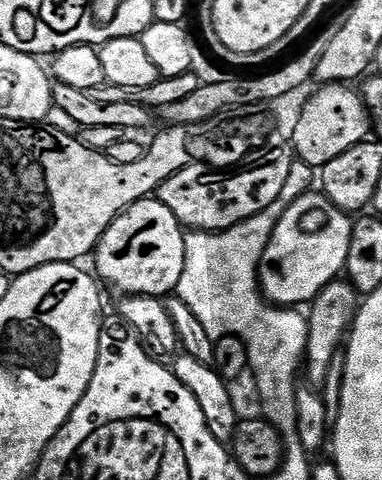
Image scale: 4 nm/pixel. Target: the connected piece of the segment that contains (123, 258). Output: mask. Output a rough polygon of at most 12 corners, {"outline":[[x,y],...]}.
{"outline":[[158,198],[102,234],[95,275],[124,296],[167,297],[185,235]]}

